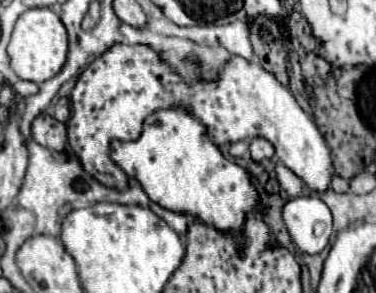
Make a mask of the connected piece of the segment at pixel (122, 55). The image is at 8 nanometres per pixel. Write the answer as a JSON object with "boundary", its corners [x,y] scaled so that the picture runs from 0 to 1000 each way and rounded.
{"boundary":[[[301,154],[279,188],[253,201],[215,249],[215,263],[210,263],[210,276],[189,317],[189,352],[194,352],[189,406],[178,413],[184,495],[210,529],[221,577],[285,638],[306,638],[306,645],[338,638],[332,590],[290,536],[290,488],[301,474],[322,474],[322,481],[364,474],[375,454],[375,420],[396,386],[407,386],[418,372],[460,365],[460,358],[503,358],[508,386],[551,433],[556,461],[566,468],[566,481],[577,495],[646,481],[657,468],[662,474],[705,468],[731,502],[731,529],[742,536],[742,549],[758,570],[769,570],[806,618],[806,631],[816,645],[827,645],[838,659],[864,659],[880,638],[880,611],[891,590],[886,529],[880,529],[859,461],[848,454],[843,427],[832,420],[832,406],[795,365],[779,317],[763,297],[753,297],[715,242],[705,242],[694,222],[657,215],[641,195],[620,195],[593,229],[582,276],[524,283],[524,290],[503,297],[487,276],[476,276],[476,263],[439,215],[428,215],[423,188],[407,167],[396,167],[391,154]]]}

